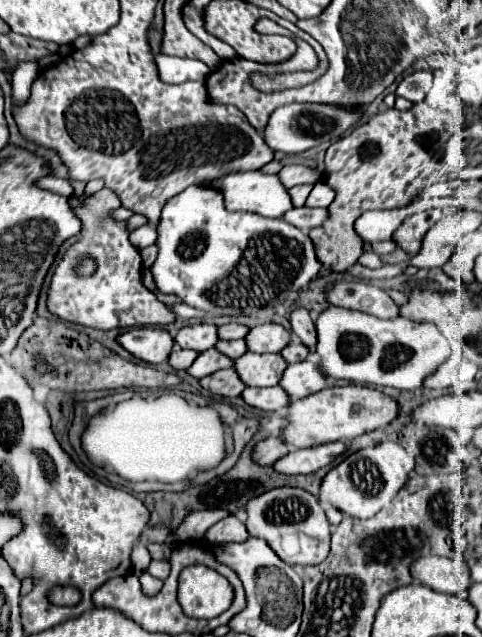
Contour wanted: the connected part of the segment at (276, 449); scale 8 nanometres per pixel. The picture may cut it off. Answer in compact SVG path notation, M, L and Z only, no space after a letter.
M268 437L260 441L254 449L254 461L260 465L272 465L278 459L282 459L288 453L288 445L284 443L282 437Z

